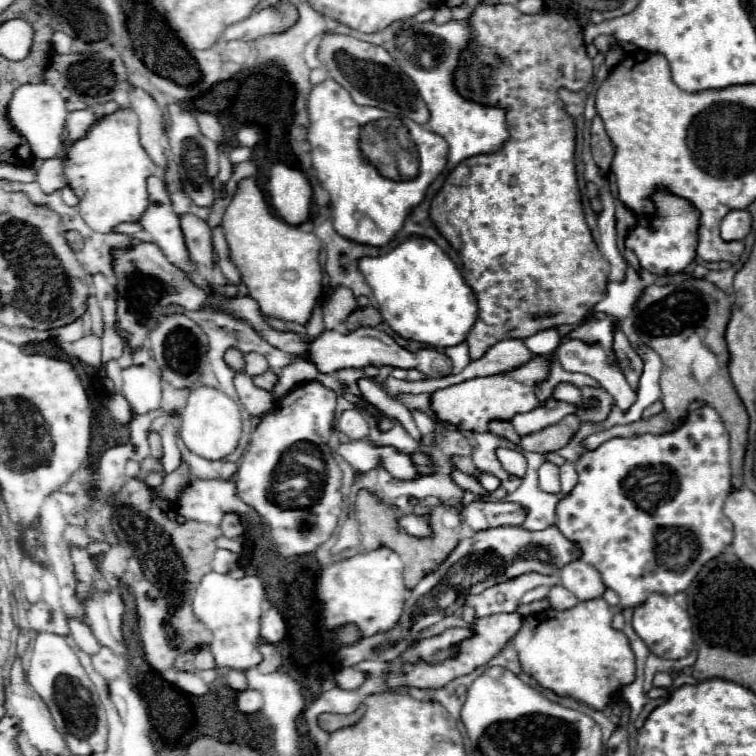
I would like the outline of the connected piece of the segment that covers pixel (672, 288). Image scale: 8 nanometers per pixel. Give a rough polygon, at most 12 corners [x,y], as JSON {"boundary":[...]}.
{"boundary":[[704,278],[648,286],[636,330],[664,362],[664,414],[582,440],[664,434],[704,400],[742,486],[748,412],[728,378],[732,298]]}

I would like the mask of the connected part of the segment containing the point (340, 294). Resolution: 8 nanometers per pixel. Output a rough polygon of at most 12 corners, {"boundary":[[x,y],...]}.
{"boundary":[[352,290],[332,292],[324,304],[324,328],[336,330],[358,308]]}

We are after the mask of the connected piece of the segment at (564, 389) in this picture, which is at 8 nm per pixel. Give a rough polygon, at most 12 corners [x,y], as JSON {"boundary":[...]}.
{"boundary":[[568,382],[552,390],[552,398],[574,404],[576,408],[596,406],[584,402],[580,388]]}

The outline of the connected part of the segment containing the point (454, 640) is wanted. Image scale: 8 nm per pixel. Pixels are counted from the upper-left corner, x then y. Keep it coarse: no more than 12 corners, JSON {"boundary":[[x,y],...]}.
{"boundary":[[448,628],[414,646],[408,662],[442,662],[456,654],[470,628]]}

